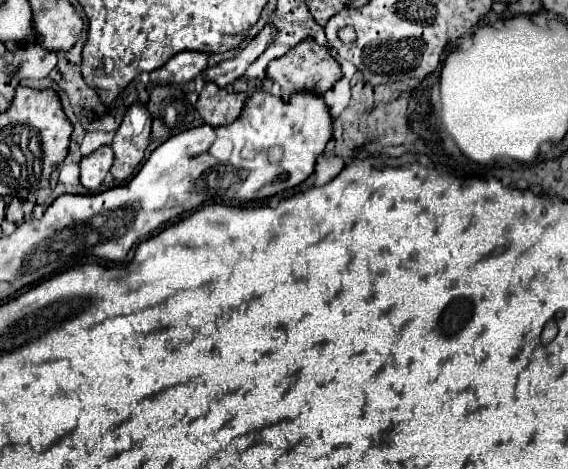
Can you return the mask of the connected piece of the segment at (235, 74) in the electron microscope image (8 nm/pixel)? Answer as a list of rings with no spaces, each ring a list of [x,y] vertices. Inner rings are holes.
[[[268,23],[236,57],[204,69],[202,79],[212,81],[212,83],[226,83],[226,85],[240,79],[244,75],[246,67],[268,47],[270,41],[272,41],[272,25]]]

